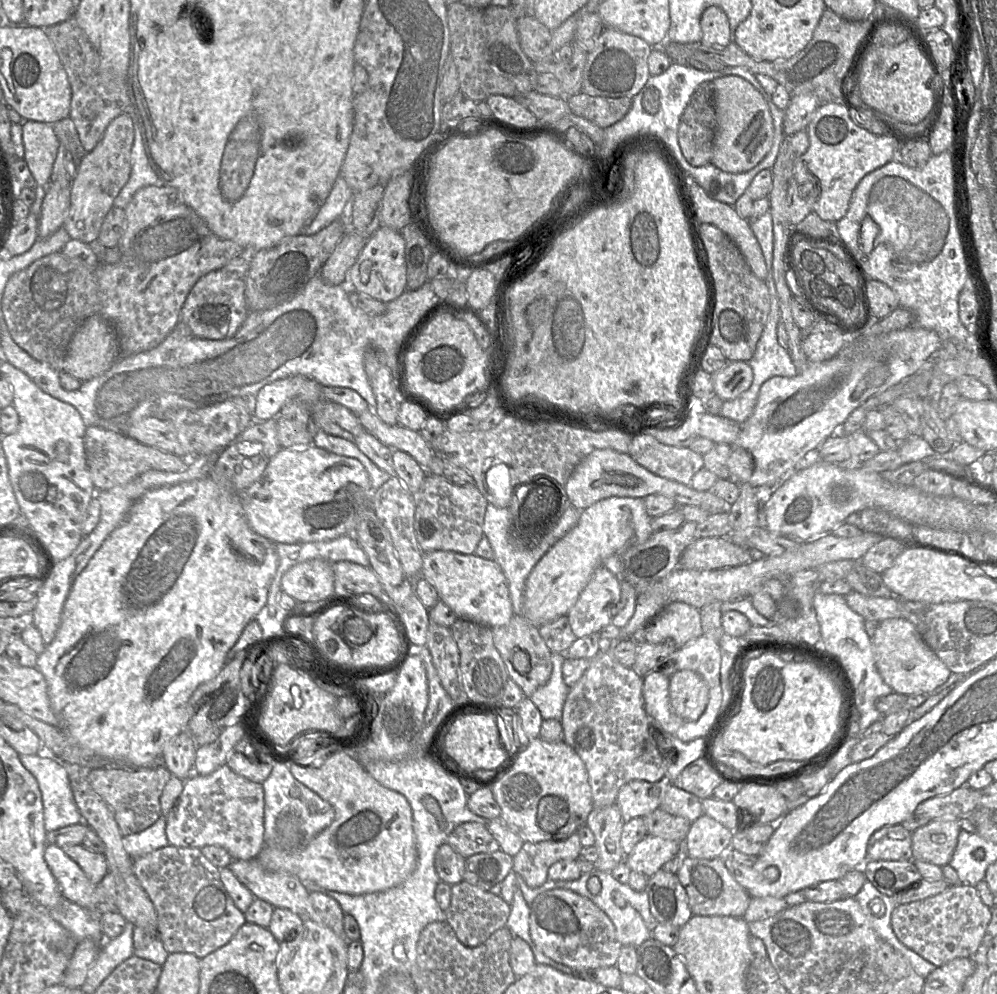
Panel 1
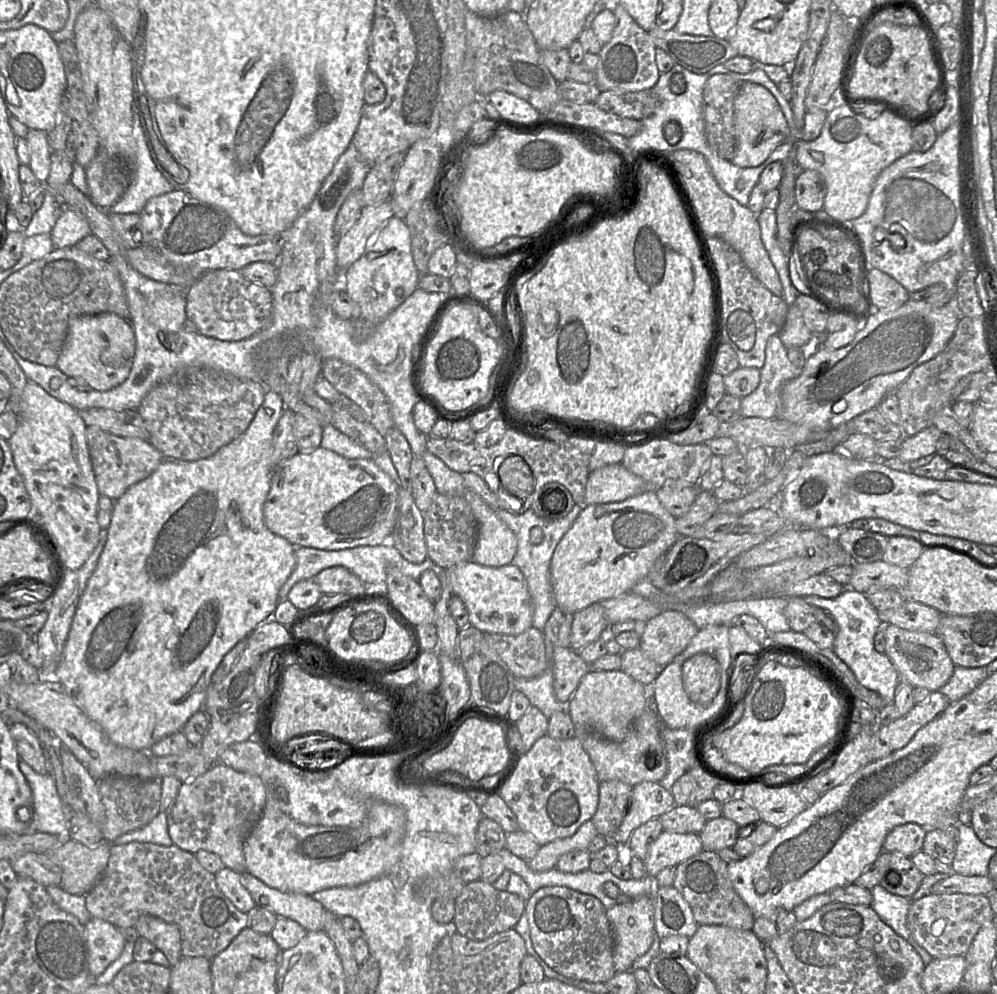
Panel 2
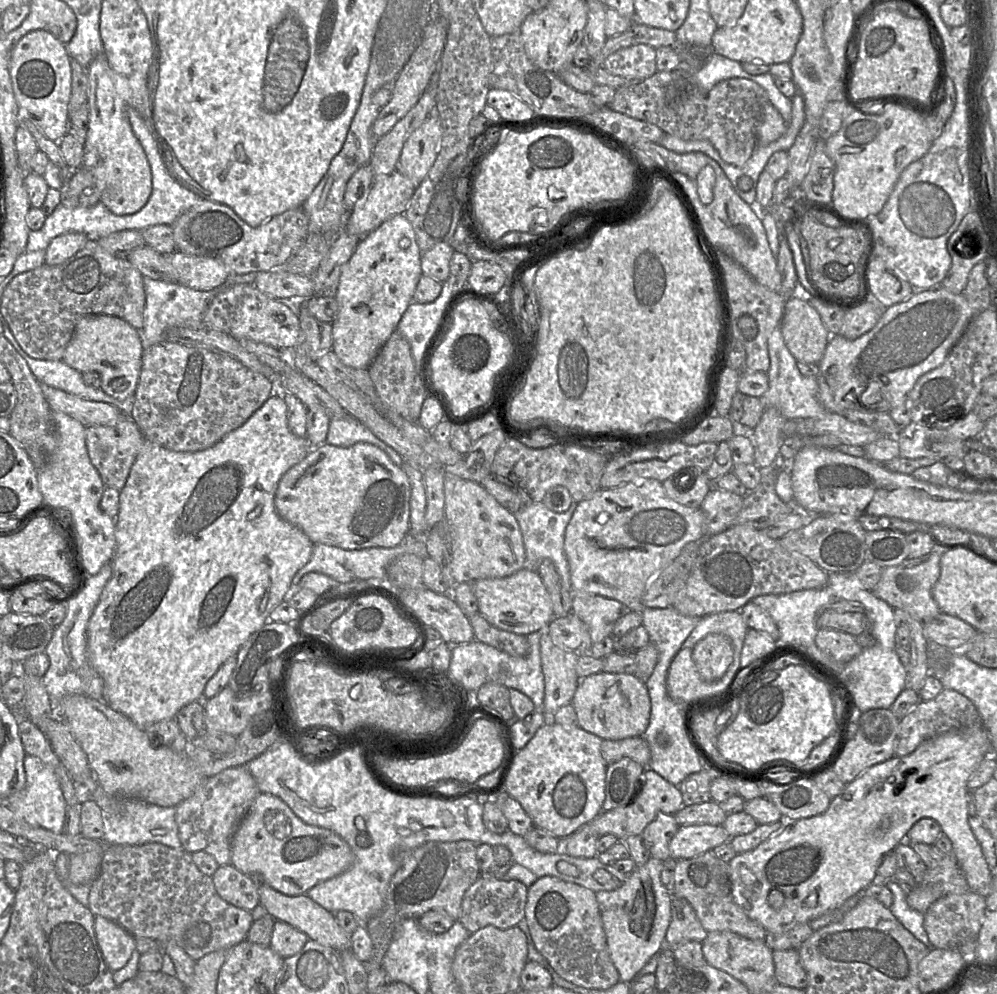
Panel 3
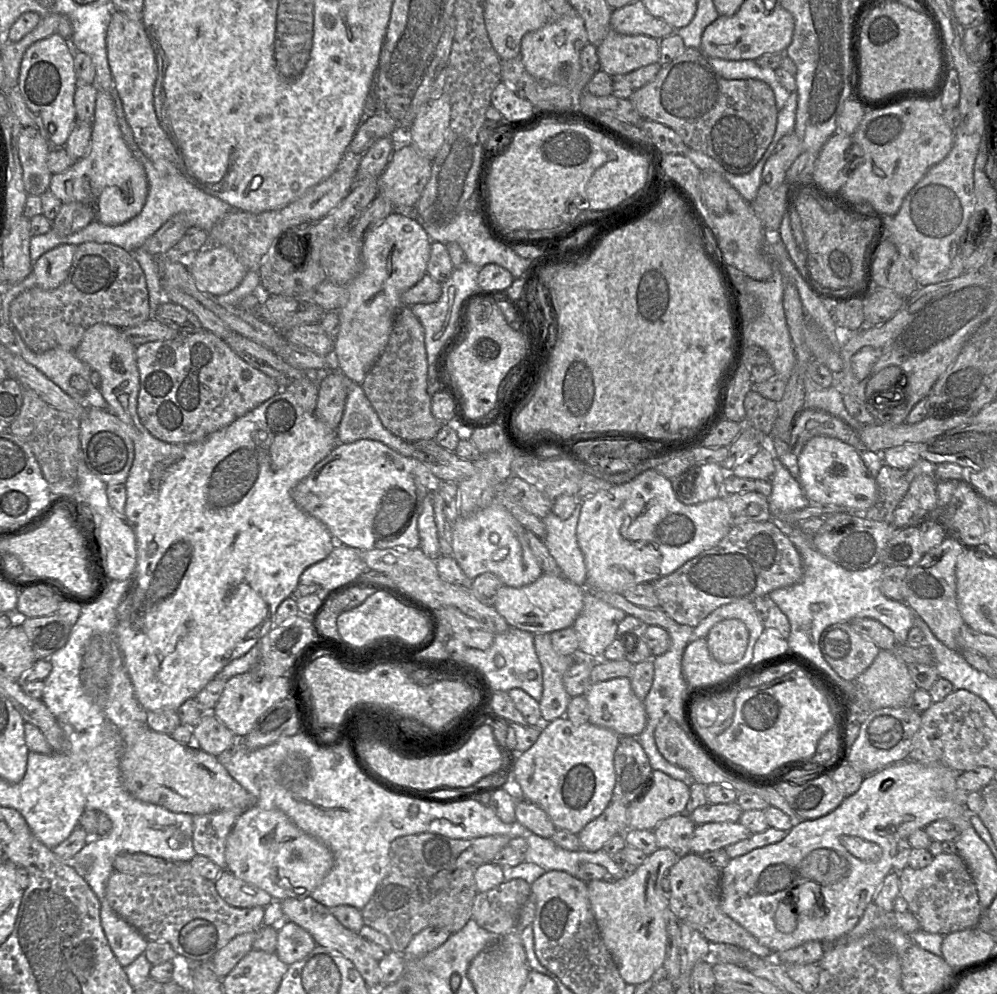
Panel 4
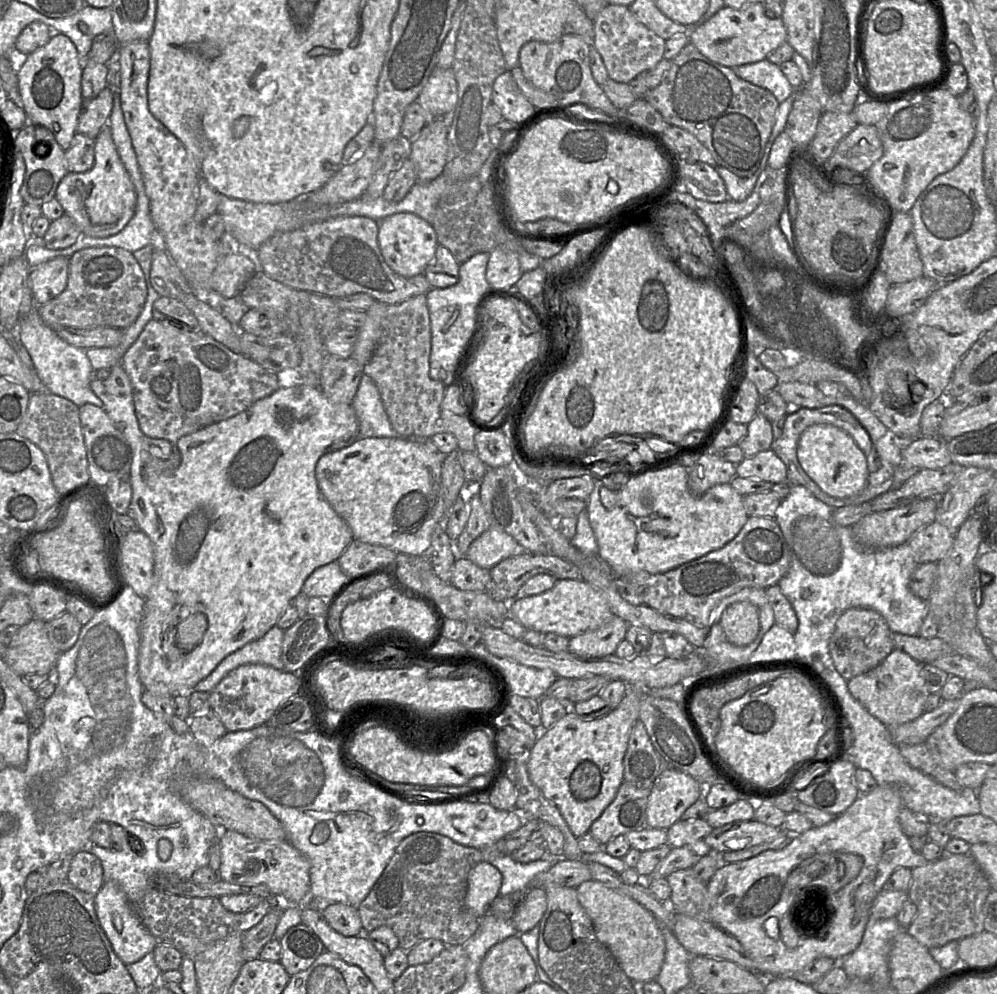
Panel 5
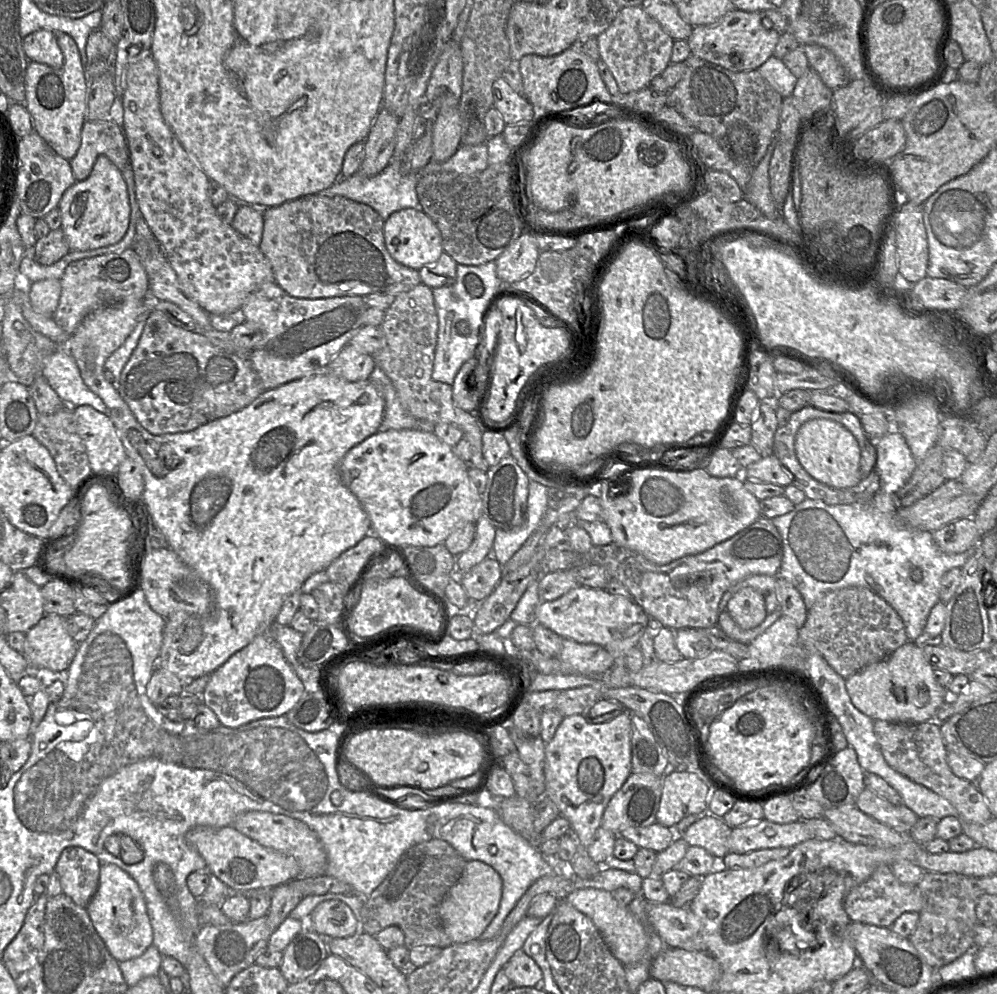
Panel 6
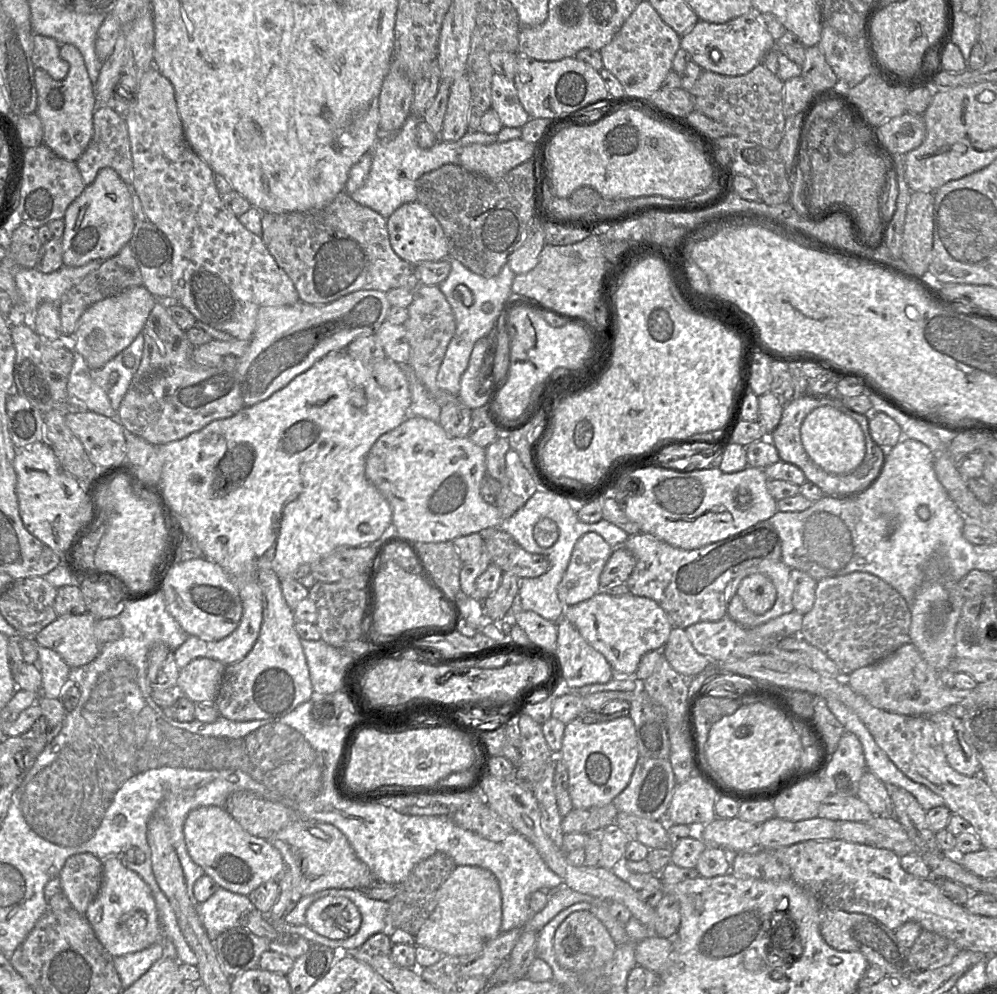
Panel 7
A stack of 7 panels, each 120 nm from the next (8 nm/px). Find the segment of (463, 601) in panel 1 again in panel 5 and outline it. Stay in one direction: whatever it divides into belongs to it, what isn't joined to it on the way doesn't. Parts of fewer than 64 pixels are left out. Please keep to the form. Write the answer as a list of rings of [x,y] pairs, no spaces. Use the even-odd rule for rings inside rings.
[[[557,580],[548,591],[514,600],[510,616],[527,630],[572,638],[602,626],[613,614],[604,596],[583,580]]]

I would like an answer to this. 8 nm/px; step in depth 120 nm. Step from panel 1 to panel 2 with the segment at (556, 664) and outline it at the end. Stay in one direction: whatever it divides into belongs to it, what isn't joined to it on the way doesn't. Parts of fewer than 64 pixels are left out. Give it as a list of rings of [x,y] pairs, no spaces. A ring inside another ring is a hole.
[[[546,641],[546,657],[548,667],[539,676],[534,678],[515,677],[515,690],[524,693],[531,706],[538,708],[546,717],[559,711],[567,711],[567,704],[563,704],[556,698],[553,689],[552,657],[554,646]]]

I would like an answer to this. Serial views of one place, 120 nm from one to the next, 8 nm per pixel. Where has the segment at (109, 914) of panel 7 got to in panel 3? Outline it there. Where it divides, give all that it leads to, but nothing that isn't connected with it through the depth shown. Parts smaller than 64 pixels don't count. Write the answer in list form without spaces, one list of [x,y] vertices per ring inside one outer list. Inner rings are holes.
[[[95,916],[94,930],[109,968],[113,972],[123,968],[136,949],[135,936],[102,916]]]

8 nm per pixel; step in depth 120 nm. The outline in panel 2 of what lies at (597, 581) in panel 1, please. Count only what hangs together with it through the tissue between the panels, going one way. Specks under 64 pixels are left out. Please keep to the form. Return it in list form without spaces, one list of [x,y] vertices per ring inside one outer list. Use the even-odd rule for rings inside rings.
[[[600,602],[573,613],[569,648],[579,652],[589,643],[606,635],[608,627]]]

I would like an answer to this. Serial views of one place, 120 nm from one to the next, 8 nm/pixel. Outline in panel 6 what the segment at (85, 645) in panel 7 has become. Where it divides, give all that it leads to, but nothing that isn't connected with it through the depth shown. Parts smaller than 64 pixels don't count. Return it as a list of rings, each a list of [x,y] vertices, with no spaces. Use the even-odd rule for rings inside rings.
[[[45,614],[26,632],[23,657],[31,669],[67,670],[78,644],[67,630],[67,617]]]

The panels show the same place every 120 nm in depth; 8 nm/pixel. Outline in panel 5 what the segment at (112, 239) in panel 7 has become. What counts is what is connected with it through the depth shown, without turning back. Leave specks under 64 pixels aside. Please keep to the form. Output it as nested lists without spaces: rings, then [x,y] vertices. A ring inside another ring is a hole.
[[[108,124],[102,127],[95,139],[93,167],[82,173],[67,173],[57,187],[55,198],[64,213],[76,221],[86,236],[106,238],[119,233],[128,224],[135,213],[137,195],[119,157]]]

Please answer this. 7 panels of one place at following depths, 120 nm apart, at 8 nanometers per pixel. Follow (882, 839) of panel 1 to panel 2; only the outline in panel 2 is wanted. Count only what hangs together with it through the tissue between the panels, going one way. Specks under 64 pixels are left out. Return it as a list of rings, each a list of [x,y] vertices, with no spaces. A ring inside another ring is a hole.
[[[916,823],[897,826],[886,836],[883,851],[897,852],[912,857],[922,850],[926,833],[927,829]]]

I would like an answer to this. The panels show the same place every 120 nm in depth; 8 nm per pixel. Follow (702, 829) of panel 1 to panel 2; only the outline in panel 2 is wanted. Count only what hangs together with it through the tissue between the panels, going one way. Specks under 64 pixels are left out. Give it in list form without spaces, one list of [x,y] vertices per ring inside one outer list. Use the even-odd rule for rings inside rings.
[[[724,816],[708,820],[699,833],[703,849],[718,852],[724,848],[733,848],[741,829],[737,823]]]

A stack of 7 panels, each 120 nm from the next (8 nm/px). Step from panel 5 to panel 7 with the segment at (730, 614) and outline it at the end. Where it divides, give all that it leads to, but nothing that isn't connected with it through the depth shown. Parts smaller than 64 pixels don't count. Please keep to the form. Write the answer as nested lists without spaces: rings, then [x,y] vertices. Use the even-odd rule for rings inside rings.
[[[755,573],[744,578],[737,589],[745,607],[760,615],[770,610],[777,599],[777,590],[767,576]]]

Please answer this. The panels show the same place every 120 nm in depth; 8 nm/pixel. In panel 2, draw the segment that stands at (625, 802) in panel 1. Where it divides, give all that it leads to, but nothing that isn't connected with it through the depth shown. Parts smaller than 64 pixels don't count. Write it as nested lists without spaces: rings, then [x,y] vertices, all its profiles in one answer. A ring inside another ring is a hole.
[[[643,781],[633,786],[630,806],[612,842],[624,846],[633,831],[650,819],[659,818],[675,806],[671,790],[660,782]]]

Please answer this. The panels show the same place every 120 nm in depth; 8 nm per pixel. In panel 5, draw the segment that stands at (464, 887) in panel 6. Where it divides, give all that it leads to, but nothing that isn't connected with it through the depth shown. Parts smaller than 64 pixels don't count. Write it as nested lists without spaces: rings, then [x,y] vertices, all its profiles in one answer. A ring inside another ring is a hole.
[[[480,862],[468,874],[466,907],[477,917],[489,911],[502,886],[501,872],[489,862]]]

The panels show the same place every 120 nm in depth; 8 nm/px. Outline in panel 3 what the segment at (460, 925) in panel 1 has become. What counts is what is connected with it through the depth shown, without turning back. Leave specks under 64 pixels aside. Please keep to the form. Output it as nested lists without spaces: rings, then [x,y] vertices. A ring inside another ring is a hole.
[[[480,876],[463,897],[462,913],[458,921],[471,934],[487,926],[499,929],[514,927],[525,917],[528,888],[518,880],[498,880],[493,876]]]

